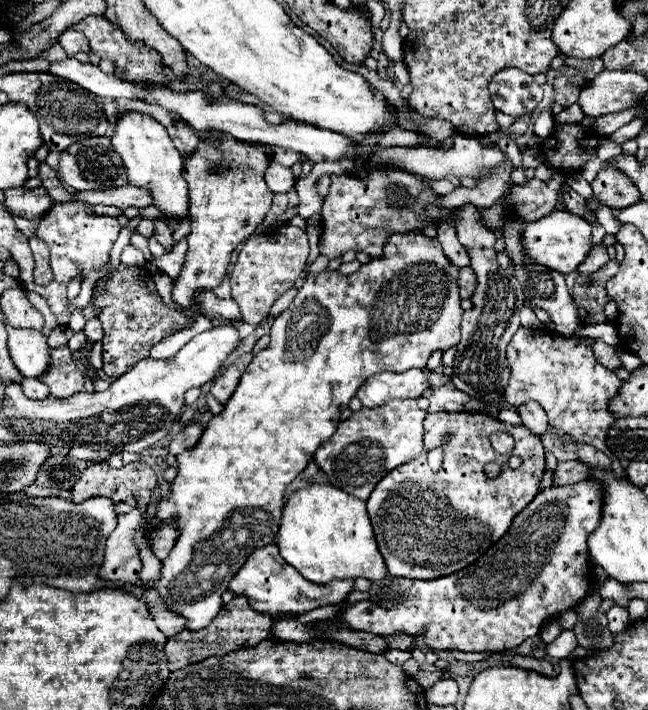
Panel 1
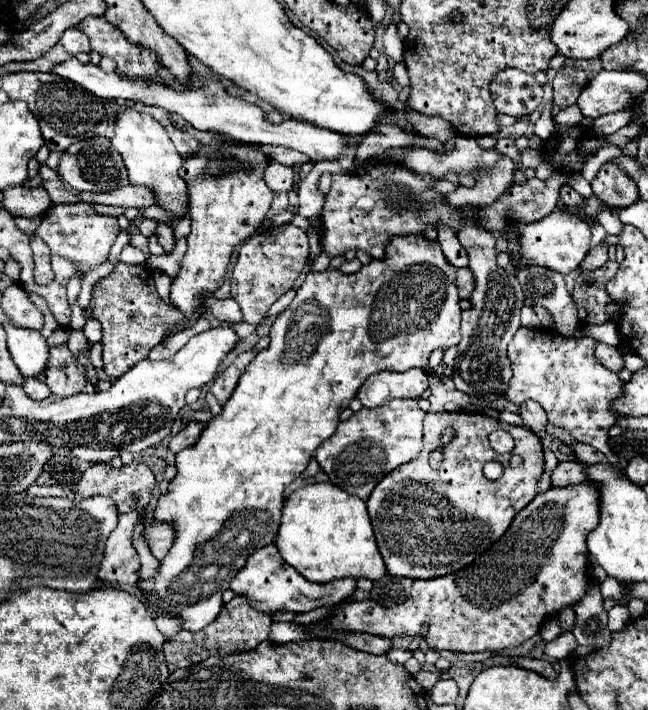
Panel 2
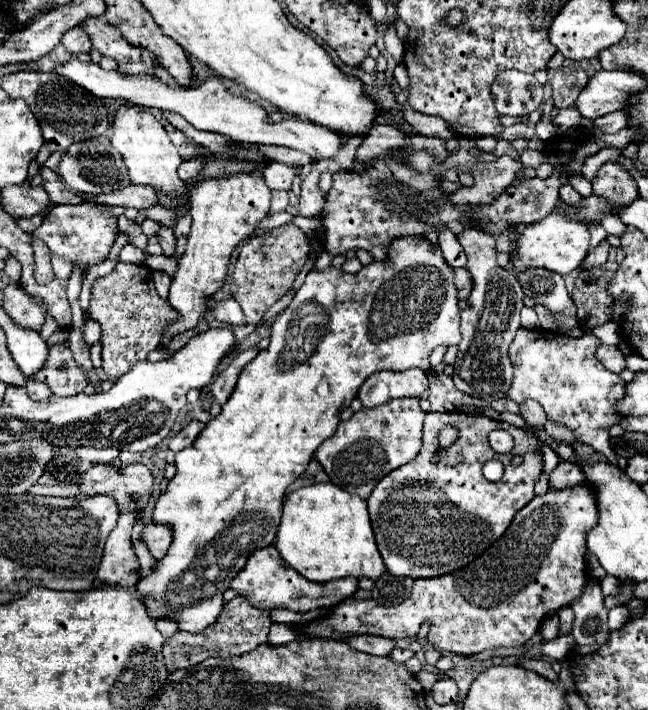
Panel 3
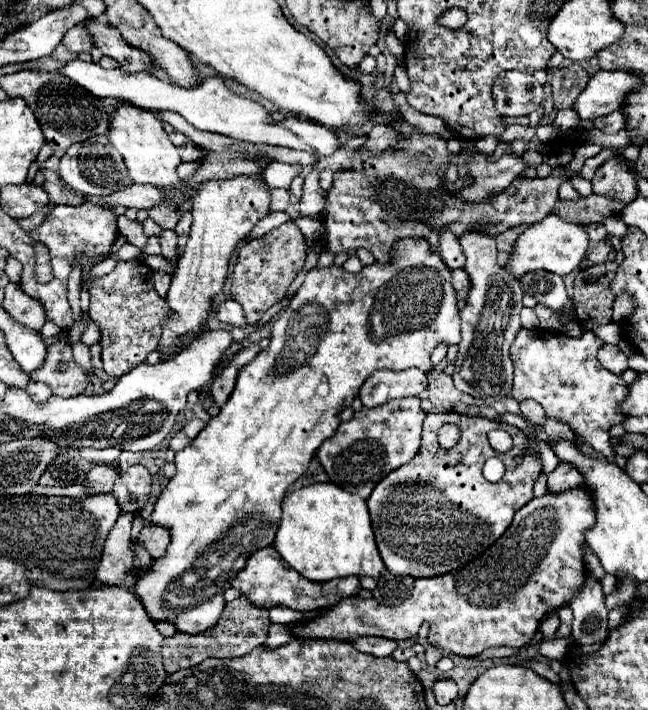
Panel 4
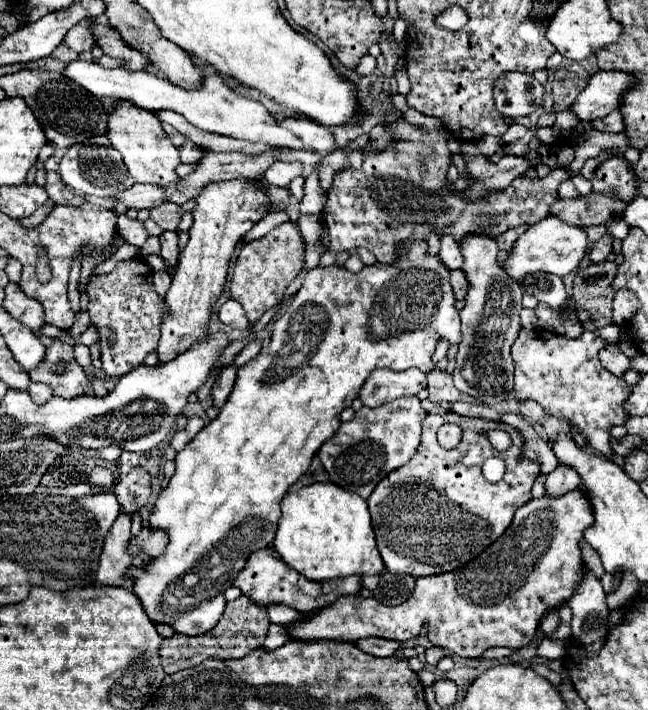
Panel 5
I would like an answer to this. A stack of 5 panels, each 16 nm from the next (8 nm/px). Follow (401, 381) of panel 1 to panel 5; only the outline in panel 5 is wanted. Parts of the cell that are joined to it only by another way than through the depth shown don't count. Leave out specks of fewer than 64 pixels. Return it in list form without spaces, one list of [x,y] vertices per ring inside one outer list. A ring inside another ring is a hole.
[[[412,368],[404,372],[394,370],[376,370],[368,376],[360,390],[360,400],[364,406],[382,406],[390,400],[420,394],[426,388],[426,374]]]

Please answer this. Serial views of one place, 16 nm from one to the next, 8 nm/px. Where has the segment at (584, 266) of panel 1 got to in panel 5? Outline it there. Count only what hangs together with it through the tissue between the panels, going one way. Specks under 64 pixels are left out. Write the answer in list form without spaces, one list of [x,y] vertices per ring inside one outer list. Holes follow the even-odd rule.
[[[604,234],[594,246],[592,246],[592,250],[590,250],[590,260],[592,260],[592,264],[600,264],[600,262],[604,262],[606,258],[608,258],[608,254],[612,252],[612,234]]]

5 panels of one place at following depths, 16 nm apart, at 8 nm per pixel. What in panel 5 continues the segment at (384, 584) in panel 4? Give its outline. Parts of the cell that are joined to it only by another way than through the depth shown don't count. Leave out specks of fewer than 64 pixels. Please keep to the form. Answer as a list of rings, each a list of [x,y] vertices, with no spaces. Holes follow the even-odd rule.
[[[384,572],[384,576],[380,578],[378,588],[374,590],[374,598],[382,604],[400,604],[404,600],[408,600],[408,596],[412,594],[412,588],[416,586],[416,578],[408,576],[408,574],[390,574]]]

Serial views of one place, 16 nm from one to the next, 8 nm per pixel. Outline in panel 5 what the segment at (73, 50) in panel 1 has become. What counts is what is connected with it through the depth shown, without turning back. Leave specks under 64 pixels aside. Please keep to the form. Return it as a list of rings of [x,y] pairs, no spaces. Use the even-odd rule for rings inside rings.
[[[84,20],[84,22],[76,24],[76,26],[72,26],[70,32],[64,38],[64,44],[70,50],[74,50],[74,52],[86,52],[86,50],[90,50],[94,46],[94,40],[96,40],[94,34],[92,34],[92,30],[90,30],[92,22],[94,20]]]

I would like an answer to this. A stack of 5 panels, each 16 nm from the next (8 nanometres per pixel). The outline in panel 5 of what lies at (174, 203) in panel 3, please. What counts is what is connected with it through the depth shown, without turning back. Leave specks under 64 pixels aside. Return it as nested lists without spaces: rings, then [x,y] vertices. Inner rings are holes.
[[[118,100],[108,118],[106,136],[110,144],[122,154],[122,160],[128,166],[128,172],[136,182],[144,182],[144,184],[148,182],[148,184],[158,184],[158,186],[178,182],[178,176],[174,172],[174,168],[180,164],[178,150],[170,142],[156,114],[152,114],[150,110],[138,108],[130,100]]]

